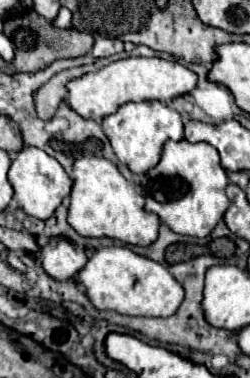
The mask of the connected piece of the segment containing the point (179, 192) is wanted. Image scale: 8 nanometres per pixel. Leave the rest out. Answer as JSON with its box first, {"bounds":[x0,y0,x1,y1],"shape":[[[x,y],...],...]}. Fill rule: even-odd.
{"bounds":[141,139,229,237],"shape":[[[185,139],[177,143],[167,141],[161,161],[141,179],[145,209],[157,213],[159,219],[175,233],[191,237],[207,237],[223,219],[229,207],[229,199],[225,195],[227,183],[227,171],[221,167],[217,149],[209,143],[189,143]]]}

